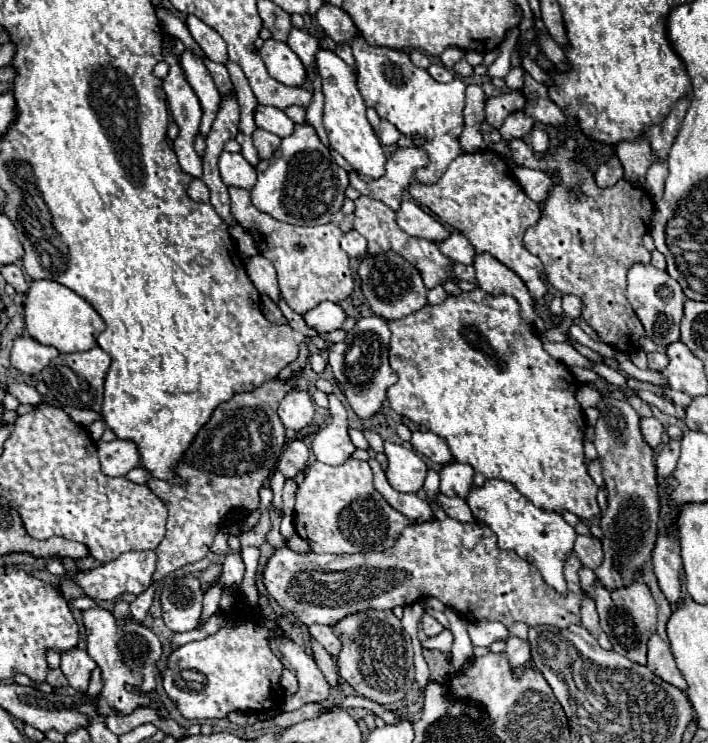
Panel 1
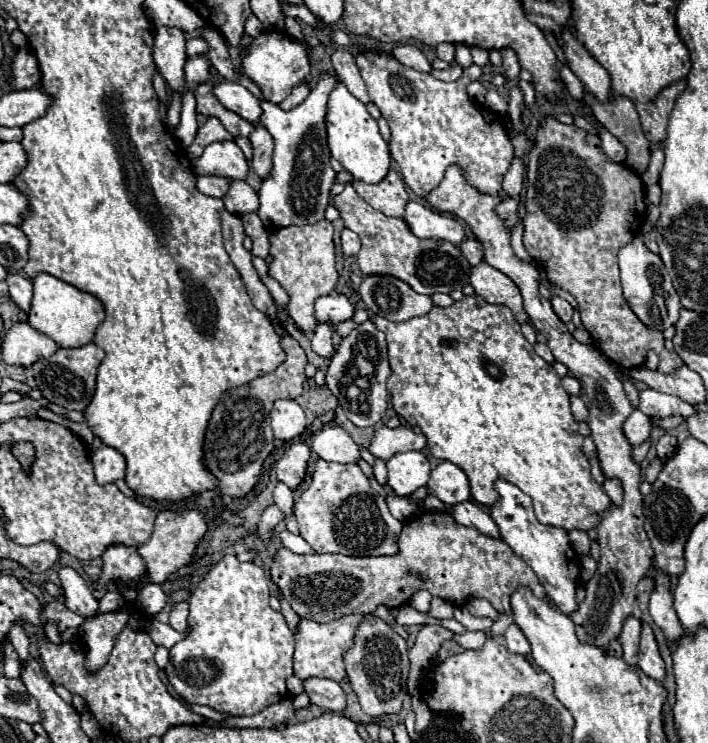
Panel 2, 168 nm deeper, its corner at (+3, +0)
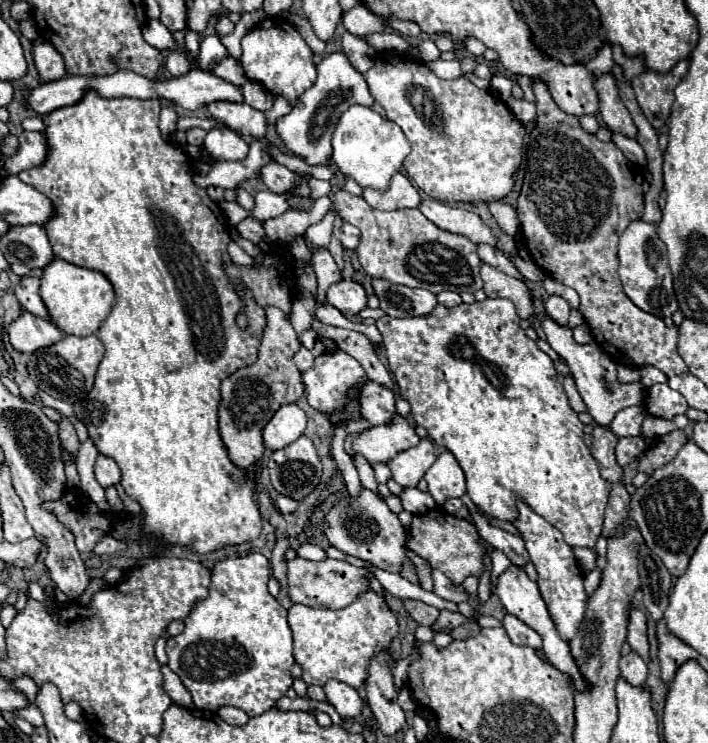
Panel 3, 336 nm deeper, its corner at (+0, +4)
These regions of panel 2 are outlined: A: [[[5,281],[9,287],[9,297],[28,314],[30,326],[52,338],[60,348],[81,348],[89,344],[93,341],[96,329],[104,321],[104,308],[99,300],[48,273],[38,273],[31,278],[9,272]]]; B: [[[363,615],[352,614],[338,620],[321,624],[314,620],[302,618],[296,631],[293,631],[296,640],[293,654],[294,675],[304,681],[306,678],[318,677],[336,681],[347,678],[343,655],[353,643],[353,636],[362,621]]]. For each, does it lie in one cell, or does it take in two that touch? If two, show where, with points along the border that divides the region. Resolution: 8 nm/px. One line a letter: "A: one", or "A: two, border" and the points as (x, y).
A: two, border (32, 278), (32, 297), (27, 313)
B: one

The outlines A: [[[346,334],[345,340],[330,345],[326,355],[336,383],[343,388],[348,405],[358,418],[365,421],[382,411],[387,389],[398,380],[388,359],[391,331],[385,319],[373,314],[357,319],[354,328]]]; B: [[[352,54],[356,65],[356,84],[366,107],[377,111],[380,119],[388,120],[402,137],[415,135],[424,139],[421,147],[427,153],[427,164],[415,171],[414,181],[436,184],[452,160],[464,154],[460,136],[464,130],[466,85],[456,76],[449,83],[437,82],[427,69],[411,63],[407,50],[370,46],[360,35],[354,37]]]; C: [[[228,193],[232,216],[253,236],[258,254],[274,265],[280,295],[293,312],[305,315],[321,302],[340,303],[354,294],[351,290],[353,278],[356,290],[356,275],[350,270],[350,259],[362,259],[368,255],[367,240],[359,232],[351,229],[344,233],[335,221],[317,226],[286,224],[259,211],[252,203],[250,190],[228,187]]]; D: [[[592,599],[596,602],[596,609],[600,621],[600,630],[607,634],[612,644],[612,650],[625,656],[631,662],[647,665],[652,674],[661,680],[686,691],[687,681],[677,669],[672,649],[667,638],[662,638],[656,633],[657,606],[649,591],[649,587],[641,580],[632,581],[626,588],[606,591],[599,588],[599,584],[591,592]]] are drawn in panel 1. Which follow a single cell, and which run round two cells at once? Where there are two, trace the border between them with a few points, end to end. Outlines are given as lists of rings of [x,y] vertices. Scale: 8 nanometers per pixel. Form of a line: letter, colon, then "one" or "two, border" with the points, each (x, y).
A: one
B: one
C: two, border (343, 232), (339, 244), (349, 259)
D: two, border (655, 633), (646, 641), (646, 664)

